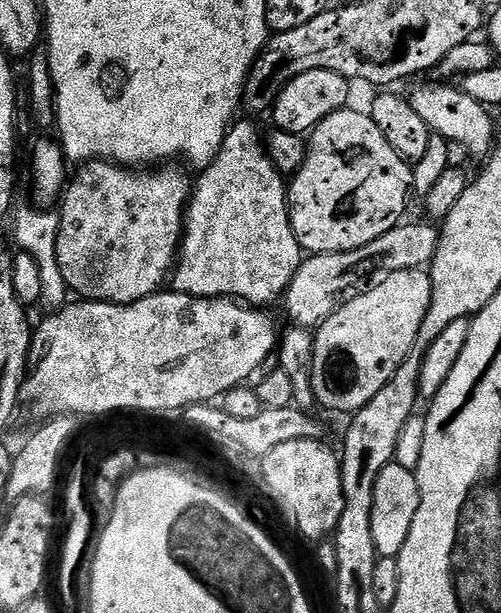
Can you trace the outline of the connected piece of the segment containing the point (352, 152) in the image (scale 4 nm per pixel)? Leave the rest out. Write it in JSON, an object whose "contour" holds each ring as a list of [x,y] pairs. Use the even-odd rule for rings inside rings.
{"contour":[[[344,109],[329,113],[309,133],[307,156],[299,172],[290,180],[287,188],[287,208],[291,228],[304,252],[313,255],[325,253],[349,253],[377,241],[389,229],[404,222],[407,202],[413,199],[415,176],[412,164],[400,157],[397,149],[385,141],[385,133],[377,129],[377,121],[366,110]]]}

